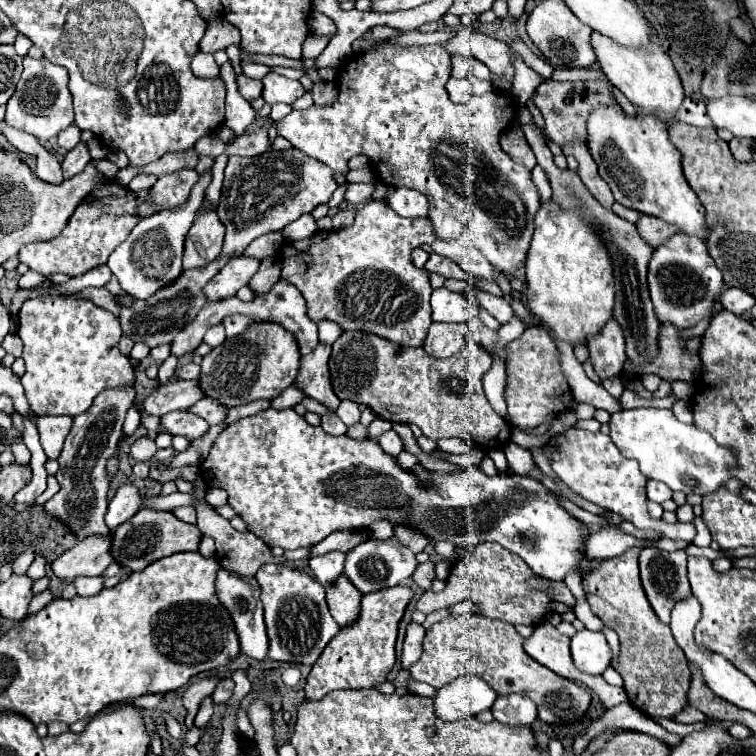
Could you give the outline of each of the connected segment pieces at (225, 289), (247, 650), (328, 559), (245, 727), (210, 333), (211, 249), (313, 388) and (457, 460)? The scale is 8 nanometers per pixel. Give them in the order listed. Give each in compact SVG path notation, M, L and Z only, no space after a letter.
M241 255L237 259L231 259L207 285L205 285L205 295L207 301L219 301L233 297L243 285L249 285L249 279L257 273L259 261L255 257Z
M223 567L217 571L215 583L217 583L217 589L215 589L217 599L231 615L231 621L235 623L241 651L253 659L265 659L267 657L267 633L265 633L265 623L263 623L263 607L261 607L261 599L259 599L259 591L261 591L259 583L255 583L255 587L253 587L249 579L243 579Z
M331 551L331 553L325 553L325 555L319 555L319 557L309 559L309 567L315 573L315 579L325 589L329 589L343 575L343 561L345 561L345 553Z
M239 707L237 709L237 727L239 727L239 731L245 735L245 737L249 737L249 739L253 739L253 727L251 727L251 723L249 723L249 719L247 719L247 715L245 715L245 711Z
M221 324L212 326L204 335L203 342L212 348L218 347L225 342L226 334Z
M203 199L199 213L187 233L185 251L183 251L183 269L203 267L221 253L225 227L219 223L217 209L209 207Z
M319 343L317 349L305 357L301 357L301 367L295 383L313 399L327 405L331 411L337 409L339 399L331 389L331 377L327 369L327 361L331 355L331 345Z
M471 449L465 455L447 454L445 460L454 465L459 465L459 467L479 467L483 457L485 457L483 449Z

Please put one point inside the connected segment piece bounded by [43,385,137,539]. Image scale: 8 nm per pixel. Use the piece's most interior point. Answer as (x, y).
(81, 502)

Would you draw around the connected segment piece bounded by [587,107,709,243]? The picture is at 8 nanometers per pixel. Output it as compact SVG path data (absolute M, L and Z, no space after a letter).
M597 107L587 121L589 153L599 165L599 175L611 187L615 199L643 215L659 217L685 235L695 235L707 243L709 231L703 205L683 177L681 153L667 137L667 125L657 117L631 117L619 107Z

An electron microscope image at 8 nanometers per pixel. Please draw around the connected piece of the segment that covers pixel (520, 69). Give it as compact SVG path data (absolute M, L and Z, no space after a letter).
M511 49L511 57L513 57L513 63L515 63L515 79L513 79L513 97L521 103L521 105L525 105L525 101L533 95L533 91L535 91L535 87L539 85L539 81L541 81L541 77L533 71L533 69L529 69L525 63L523 63L523 59Z

